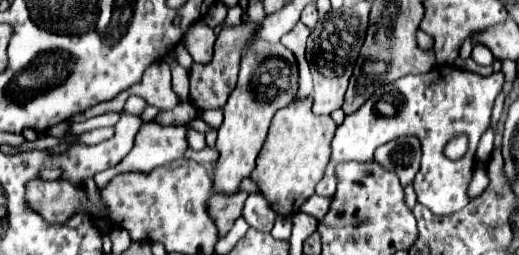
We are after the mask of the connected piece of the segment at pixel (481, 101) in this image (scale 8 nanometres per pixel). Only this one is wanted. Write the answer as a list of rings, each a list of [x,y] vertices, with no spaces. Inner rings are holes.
[[[437,67],[427,75],[407,75],[403,79],[397,79],[395,83],[389,83],[371,99],[367,99],[367,103],[361,105],[353,115],[347,115],[345,121],[337,127],[331,141],[331,159],[325,169],[325,179],[319,183],[317,193],[321,197],[333,197],[335,163],[373,159],[375,147],[389,143],[391,137],[415,135],[422,145],[419,175],[413,181],[417,201],[429,207],[435,215],[451,215],[461,211],[471,201],[467,191],[475,167],[475,147],[481,133],[491,123],[491,109],[501,89],[501,73],[481,77],[477,73],[461,71],[457,67]],[[459,135],[465,135],[469,139],[469,149],[461,161],[451,161],[443,155],[443,149],[451,139]]]

